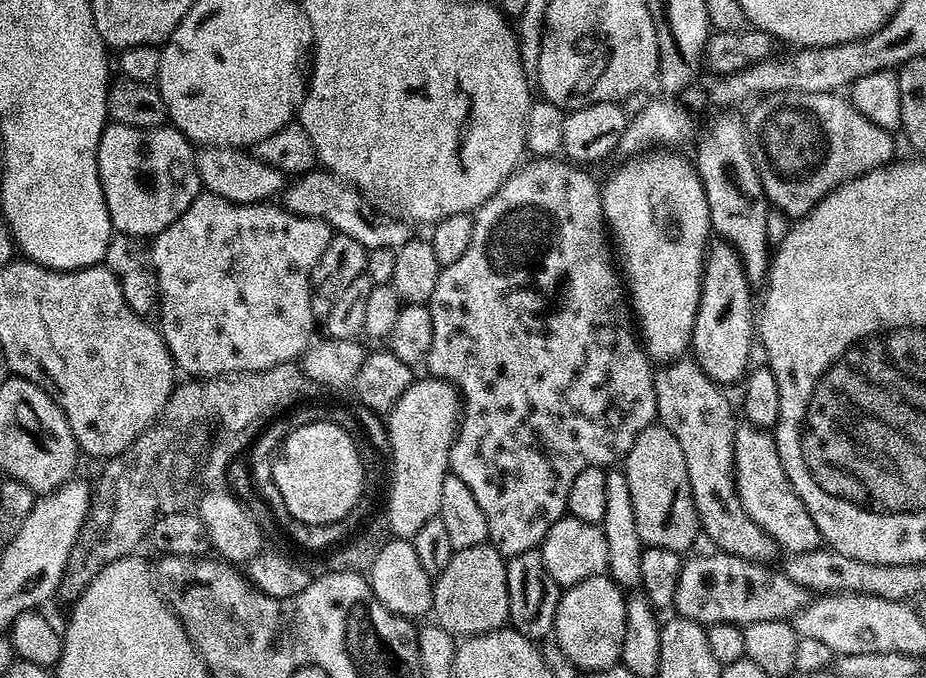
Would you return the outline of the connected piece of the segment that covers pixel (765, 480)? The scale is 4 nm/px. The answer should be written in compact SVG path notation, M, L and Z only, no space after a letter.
M751 426L737 431L735 483L741 506L765 535L785 548L785 553L813 552L821 547L820 531L799 496L792 491L791 482L784 477L784 463L780 461L777 441L767 434L767 431Z

